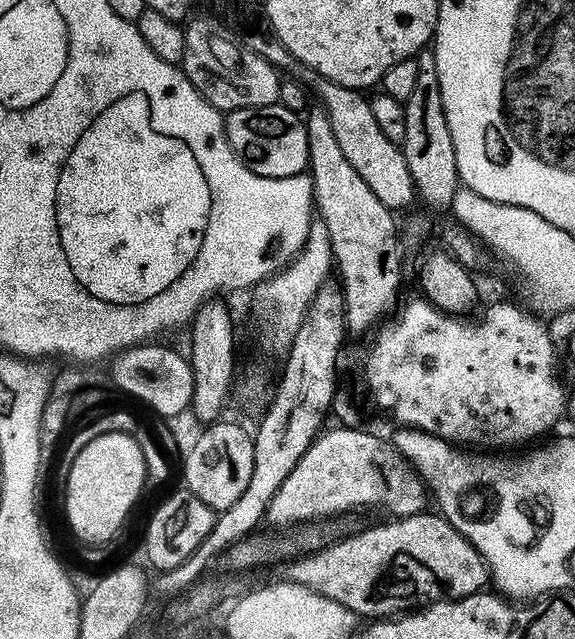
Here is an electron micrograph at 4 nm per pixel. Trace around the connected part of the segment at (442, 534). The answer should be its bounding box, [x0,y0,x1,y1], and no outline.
[283,511,489,621]

